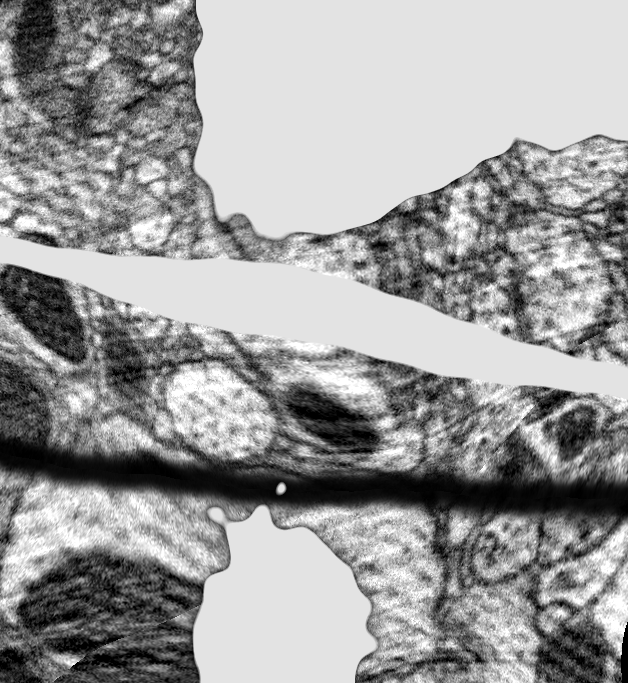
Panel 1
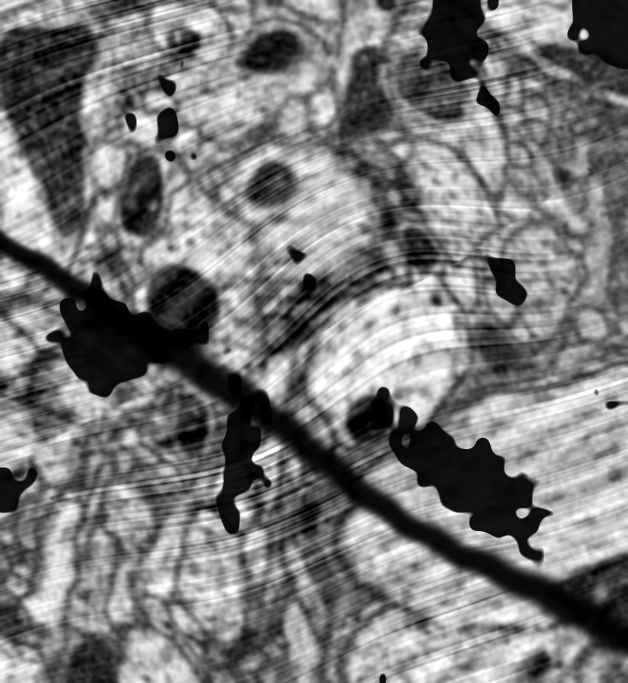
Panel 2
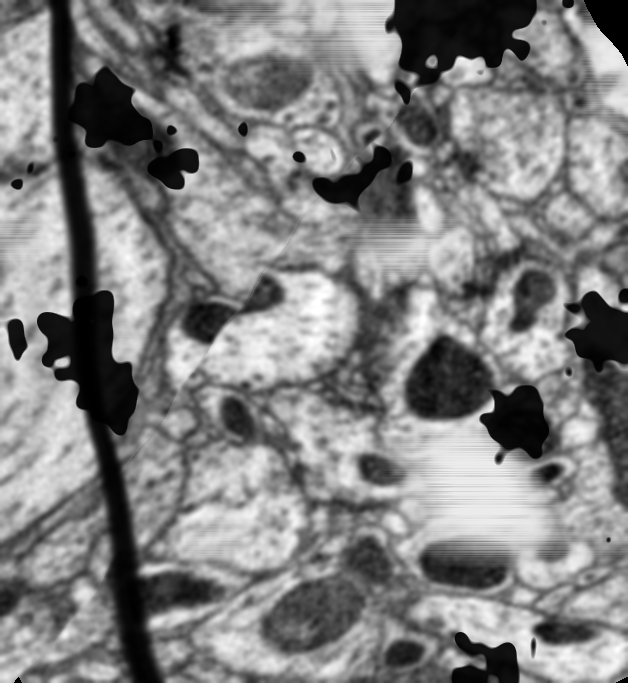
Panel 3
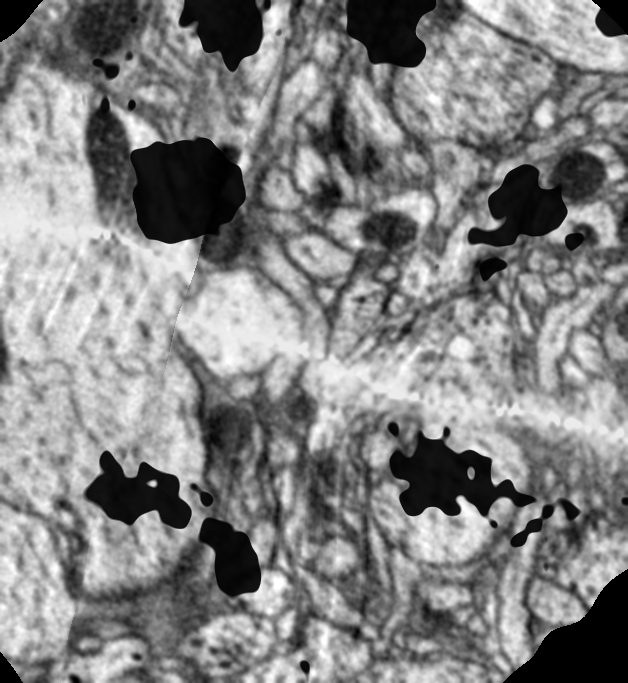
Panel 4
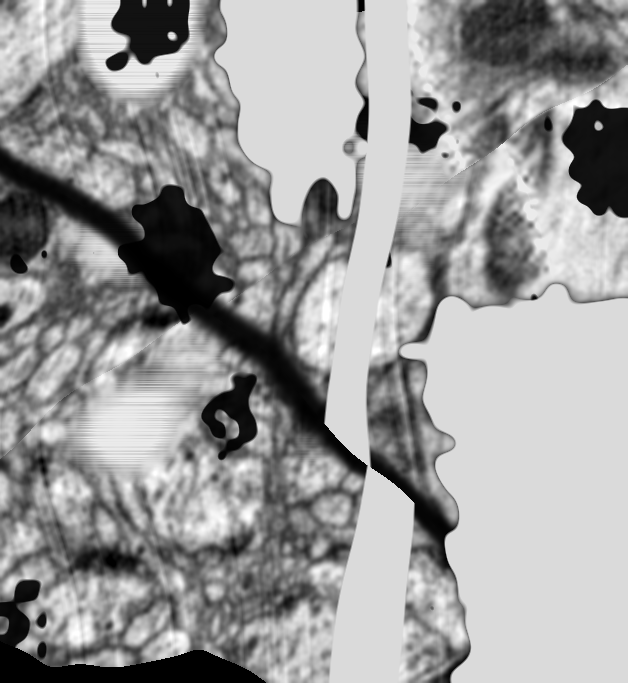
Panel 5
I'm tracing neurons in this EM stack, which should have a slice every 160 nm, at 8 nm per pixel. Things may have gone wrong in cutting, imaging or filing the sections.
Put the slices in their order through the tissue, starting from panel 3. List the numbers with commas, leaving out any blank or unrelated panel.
3, 2, 4, 5, 1

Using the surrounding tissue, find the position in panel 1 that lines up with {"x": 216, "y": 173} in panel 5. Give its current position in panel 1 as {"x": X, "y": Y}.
{"x": 159, "y": 186}

